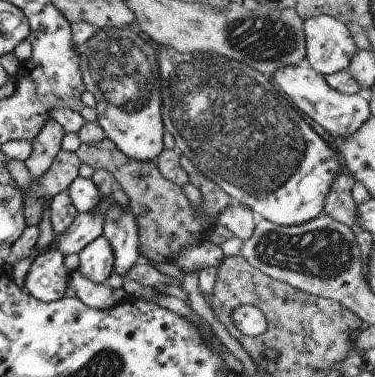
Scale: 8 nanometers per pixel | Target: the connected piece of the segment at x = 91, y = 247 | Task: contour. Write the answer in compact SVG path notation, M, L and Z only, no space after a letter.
M103 235L90 241L78 251L79 266L76 269L93 283L105 283L113 267L113 253L109 241Z

